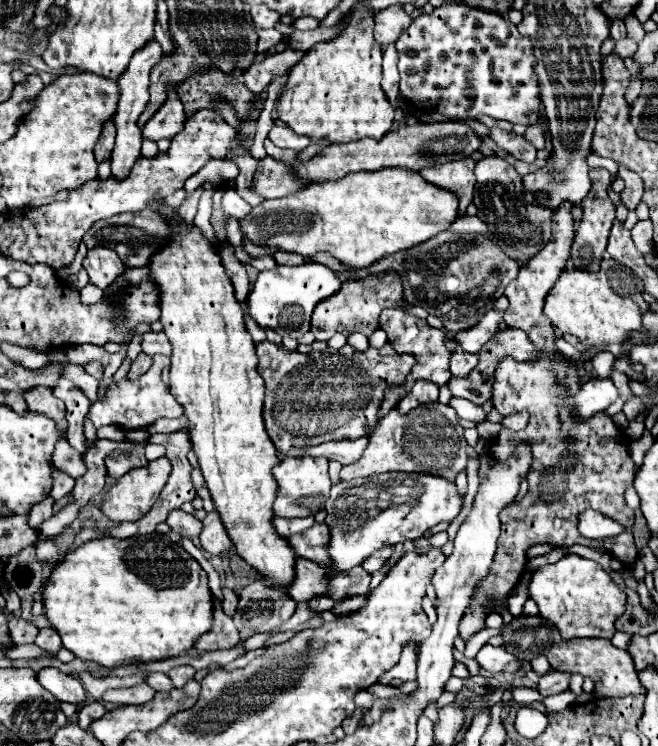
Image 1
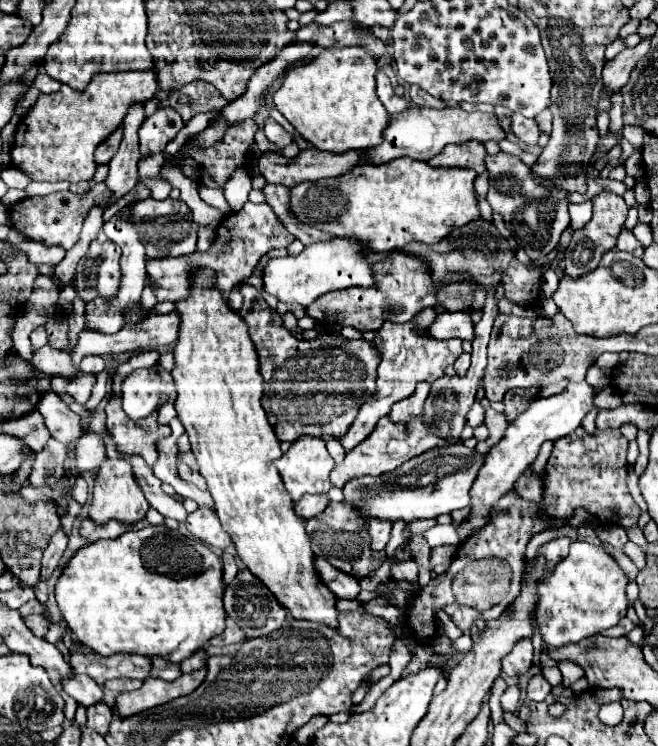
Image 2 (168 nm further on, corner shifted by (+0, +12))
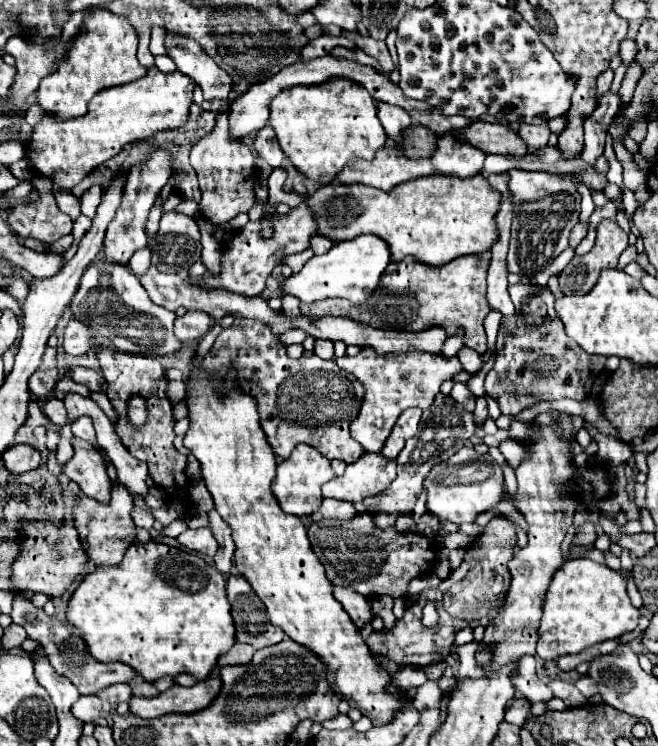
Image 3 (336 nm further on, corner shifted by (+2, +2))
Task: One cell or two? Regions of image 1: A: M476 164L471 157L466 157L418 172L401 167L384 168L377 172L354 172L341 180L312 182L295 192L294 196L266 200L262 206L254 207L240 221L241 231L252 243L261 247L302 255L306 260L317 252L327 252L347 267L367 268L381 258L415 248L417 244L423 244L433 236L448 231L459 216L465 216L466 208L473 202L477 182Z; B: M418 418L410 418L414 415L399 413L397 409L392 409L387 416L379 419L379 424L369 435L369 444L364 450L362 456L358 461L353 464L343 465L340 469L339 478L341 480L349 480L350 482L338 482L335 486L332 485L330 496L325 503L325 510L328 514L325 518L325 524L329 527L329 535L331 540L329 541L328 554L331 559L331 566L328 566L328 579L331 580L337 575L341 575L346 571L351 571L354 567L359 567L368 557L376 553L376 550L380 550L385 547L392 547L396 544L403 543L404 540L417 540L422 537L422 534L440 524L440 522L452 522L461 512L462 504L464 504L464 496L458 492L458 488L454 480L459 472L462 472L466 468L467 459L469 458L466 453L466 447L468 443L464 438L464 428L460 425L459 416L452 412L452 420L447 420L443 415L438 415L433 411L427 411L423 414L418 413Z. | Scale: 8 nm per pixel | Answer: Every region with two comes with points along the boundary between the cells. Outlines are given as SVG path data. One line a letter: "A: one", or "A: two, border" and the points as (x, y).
A: two, border (420, 171), (419, 174), (425, 180), (436, 186), (443, 187), (456, 197), (459, 215)
B: two, border (350, 481), (386, 471), (439, 475), (453, 481)

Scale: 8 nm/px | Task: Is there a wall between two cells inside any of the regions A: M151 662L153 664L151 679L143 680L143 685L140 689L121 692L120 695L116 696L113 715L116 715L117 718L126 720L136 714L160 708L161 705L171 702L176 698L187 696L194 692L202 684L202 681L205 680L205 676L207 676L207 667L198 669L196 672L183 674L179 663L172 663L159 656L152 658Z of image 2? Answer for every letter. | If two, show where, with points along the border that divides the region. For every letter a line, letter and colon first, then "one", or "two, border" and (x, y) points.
A: two, border (182, 675), (171, 680), (152, 677)

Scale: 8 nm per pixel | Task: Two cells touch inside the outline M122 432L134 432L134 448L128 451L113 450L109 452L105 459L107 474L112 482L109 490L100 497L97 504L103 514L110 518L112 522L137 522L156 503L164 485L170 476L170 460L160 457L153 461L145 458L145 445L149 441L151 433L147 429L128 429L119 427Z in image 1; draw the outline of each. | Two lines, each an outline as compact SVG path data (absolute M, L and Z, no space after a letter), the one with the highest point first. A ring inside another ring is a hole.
M119 427L122 432L134 432L134 448L128 451L113 450L105 459L107 474L112 480L120 479L126 472L134 468L148 466L145 458L145 445L149 441L151 433L147 429L128 429Z
M160 457L149 461L148 466L134 468L126 472L120 479L112 480L109 490L100 497L97 504L100 506L103 514L110 518L112 522L137 522L152 508L156 503L164 485L170 476L170 460L166 457Z

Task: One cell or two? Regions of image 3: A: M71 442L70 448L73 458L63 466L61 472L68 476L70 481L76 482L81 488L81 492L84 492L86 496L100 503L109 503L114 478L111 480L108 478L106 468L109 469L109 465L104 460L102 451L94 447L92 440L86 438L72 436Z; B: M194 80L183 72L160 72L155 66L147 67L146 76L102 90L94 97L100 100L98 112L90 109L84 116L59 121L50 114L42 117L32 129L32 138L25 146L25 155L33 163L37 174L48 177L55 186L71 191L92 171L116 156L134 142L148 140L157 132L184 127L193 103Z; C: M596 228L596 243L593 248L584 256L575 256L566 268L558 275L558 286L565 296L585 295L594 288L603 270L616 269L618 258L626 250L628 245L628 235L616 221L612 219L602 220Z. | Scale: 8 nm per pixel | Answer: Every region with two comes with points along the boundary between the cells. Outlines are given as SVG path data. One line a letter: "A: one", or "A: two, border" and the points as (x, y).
A: one
B: one
C: one

